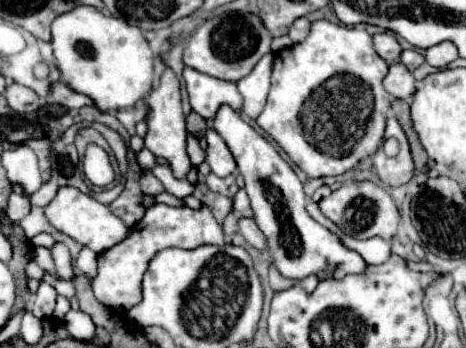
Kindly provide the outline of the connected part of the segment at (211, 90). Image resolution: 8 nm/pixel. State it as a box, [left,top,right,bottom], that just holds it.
[184,67,242,121]

